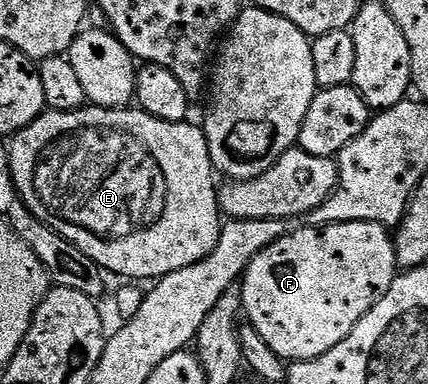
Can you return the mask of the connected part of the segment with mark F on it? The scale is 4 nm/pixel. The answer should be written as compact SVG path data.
M332 223L329 227L306 227L302 225L295 233L279 237L274 243L267 245L267 249L259 252L251 261L248 269L245 270L239 283L242 289L243 315L244 318L249 318L246 319L248 326L256 329L259 337L263 337L263 341L267 341L267 345L271 345L271 349L279 358L286 361L314 359L327 353L327 349L335 349L335 345L339 345L339 341L343 341L347 337L347 333L351 333L351 329L355 329L357 322L389 292L393 280L397 278L398 274L397 244L390 228L386 227L384 223Z

